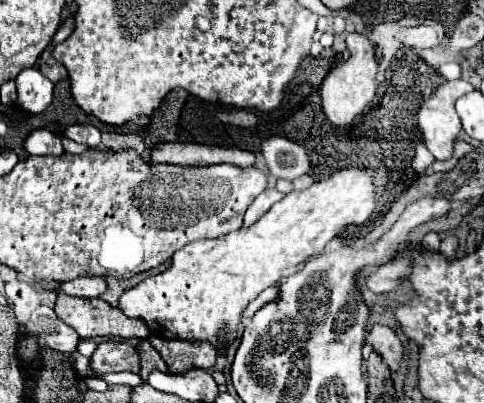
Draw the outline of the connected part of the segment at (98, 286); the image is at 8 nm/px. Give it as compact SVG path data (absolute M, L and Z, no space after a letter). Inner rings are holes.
M77 278L69 282L59 282L55 292L67 294L67 296L79 296L79 298L97 298L107 290L107 284L103 278Z

